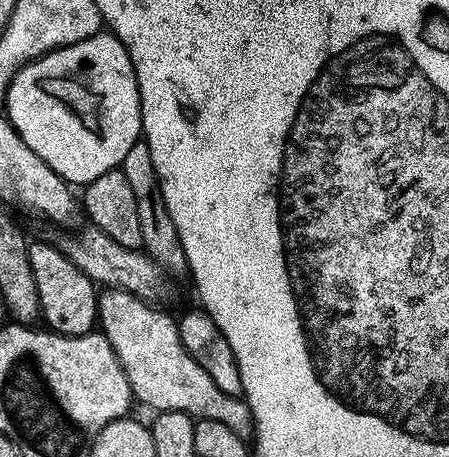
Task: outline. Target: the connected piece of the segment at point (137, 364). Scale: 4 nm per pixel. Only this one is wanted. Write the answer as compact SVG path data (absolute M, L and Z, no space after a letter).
M106 288L101 291L98 300L97 325L110 342L110 347L113 348L128 376L131 395L137 401L139 398L144 405L151 406L154 412L171 410L172 412L184 412L195 420L200 418L220 420L220 424L232 428L232 432L236 432L236 436L247 440L253 439L254 417L250 411L250 405L242 398L233 398L220 392L220 388L216 388L216 383L209 378L208 372L204 372L204 368L200 368L200 364L196 364L196 360L192 360L192 356L188 356L184 344L180 344L178 323L173 317L170 319L165 314L166 312L165 309L152 306L149 302L140 300L123 290Z

